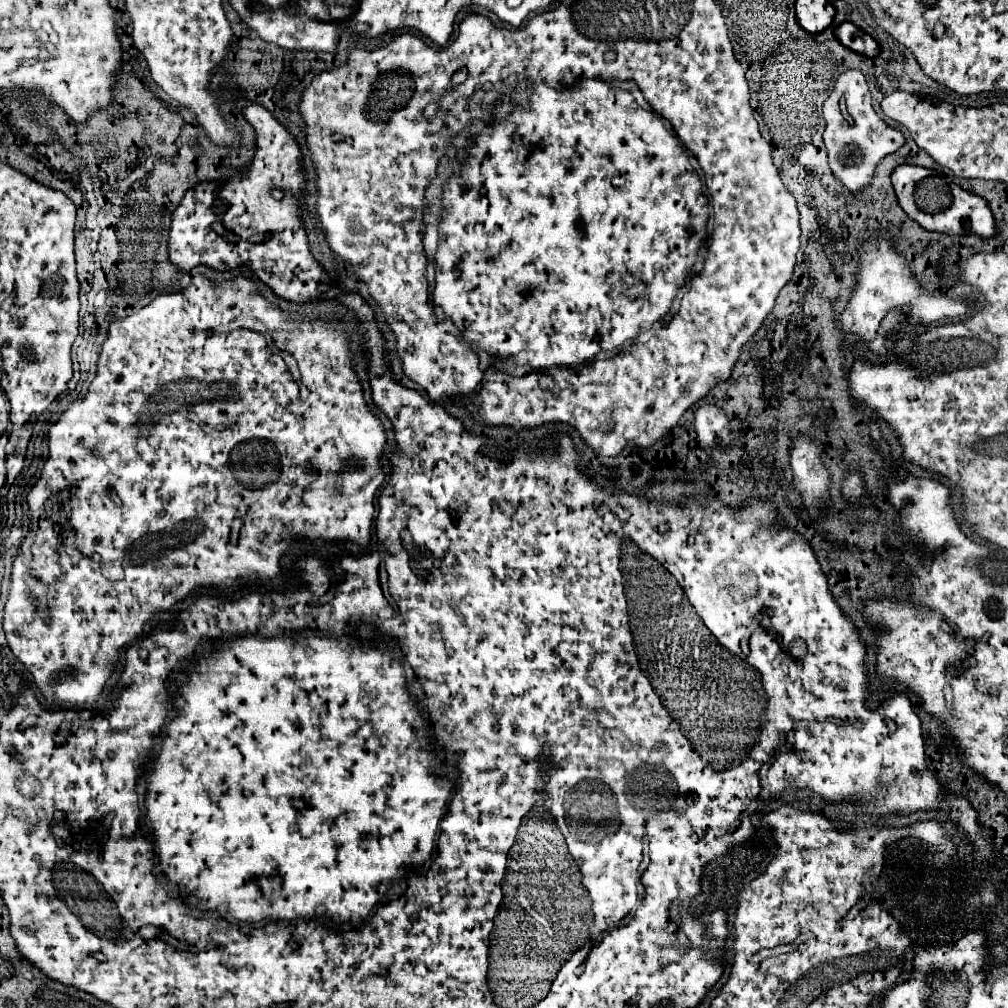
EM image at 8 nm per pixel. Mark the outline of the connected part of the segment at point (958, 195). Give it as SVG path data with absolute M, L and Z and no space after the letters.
M899 165L891 175L895 195L899 199L901 209L917 221L927 231L939 231L947 235L979 235L983 239L991 239L997 235L997 225L987 201L979 195L973 195L961 189L957 183L947 181L937 175L933 169L923 169L917 165Z

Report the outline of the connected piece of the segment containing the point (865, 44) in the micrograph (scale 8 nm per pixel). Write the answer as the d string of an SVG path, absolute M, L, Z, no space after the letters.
M849 21L835 27L833 33L841 45L845 45L847 49L851 49L855 53L861 53L865 57L877 57L879 55L879 45L875 43L875 39Z

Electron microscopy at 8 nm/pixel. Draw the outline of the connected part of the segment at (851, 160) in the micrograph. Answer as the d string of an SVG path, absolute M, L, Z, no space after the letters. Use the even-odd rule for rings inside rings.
M849 69L839 75L833 93L823 103L823 117L827 121L823 143L827 147L829 167L835 175L835 179L841 181L841 185L849 193L863 193L863 189L871 183L875 167L879 161L891 153L895 153L903 143L903 135L897 129L891 129L871 107L871 93L865 81L865 75L861 71ZM841 109L849 109L849 121L843 117Z

